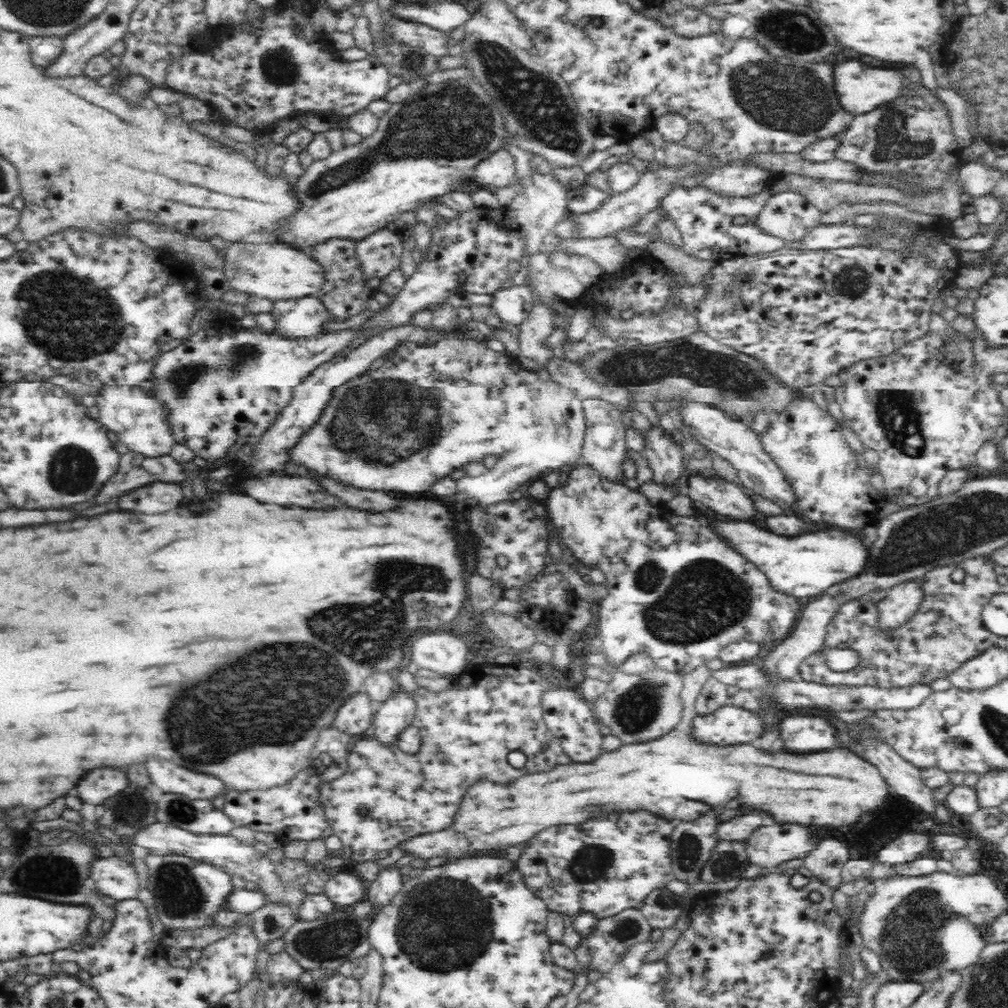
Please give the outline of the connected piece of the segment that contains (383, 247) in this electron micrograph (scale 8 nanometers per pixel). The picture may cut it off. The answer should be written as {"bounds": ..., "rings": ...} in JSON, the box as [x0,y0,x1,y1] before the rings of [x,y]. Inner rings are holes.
{"bounds":[355,227,409,295],"rings":[[[389,227],[377,230],[368,236],[365,236],[363,239],[357,239],[355,241],[355,259],[357,264],[359,264],[359,269],[361,270],[361,280],[363,280],[364,293],[369,291],[375,295],[378,291],[385,287],[389,287],[389,283],[386,280],[386,276],[396,270],[400,266],[408,266],[409,261],[406,259],[405,255],[405,246],[402,246],[402,241],[397,237],[397,234],[394,234],[392,229]]]}

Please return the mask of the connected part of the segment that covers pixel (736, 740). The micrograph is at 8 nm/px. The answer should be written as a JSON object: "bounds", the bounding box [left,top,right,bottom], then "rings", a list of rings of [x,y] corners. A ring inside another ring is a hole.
{"bounds":[689,704,762,746],"rings":[[[730,704],[708,714],[694,715],[691,724],[689,734],[696,742],[714,746],[748,744],[762,734],[761,718],[756,712]]]}

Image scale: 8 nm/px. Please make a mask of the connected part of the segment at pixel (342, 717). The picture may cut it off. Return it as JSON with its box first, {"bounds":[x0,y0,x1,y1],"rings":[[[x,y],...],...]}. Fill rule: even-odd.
{"bounds":[332,690,377,737],"rings":[[[364,690],[354,691],[335,711],[332,724],[340,731],[359,737],[371,731],[377,703]]]}

